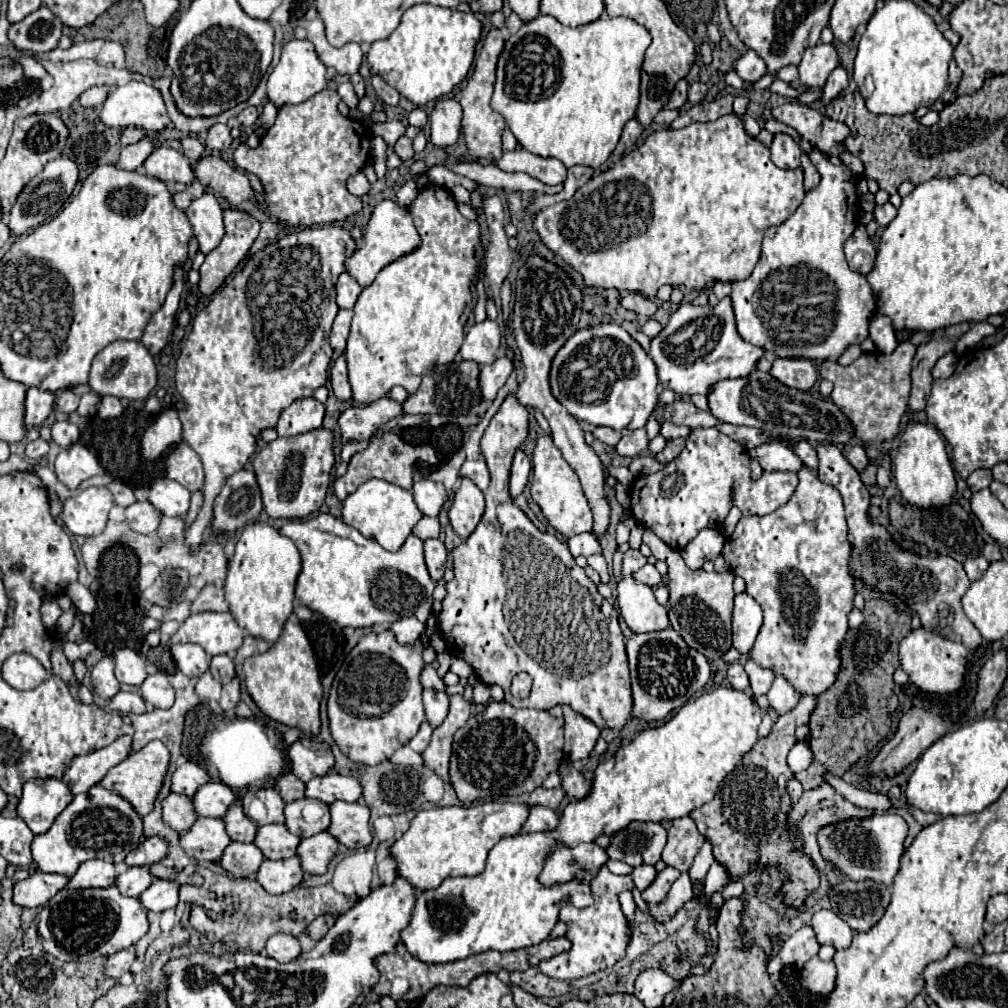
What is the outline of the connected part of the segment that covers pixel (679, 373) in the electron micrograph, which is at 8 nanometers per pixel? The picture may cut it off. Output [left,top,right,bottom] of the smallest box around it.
[648,296,764,396]

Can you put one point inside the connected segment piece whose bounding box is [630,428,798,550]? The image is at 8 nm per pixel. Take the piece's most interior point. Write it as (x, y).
(695, 492)

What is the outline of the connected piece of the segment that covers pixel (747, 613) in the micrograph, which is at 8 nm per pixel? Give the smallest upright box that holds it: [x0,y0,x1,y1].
[732,594,762,654]

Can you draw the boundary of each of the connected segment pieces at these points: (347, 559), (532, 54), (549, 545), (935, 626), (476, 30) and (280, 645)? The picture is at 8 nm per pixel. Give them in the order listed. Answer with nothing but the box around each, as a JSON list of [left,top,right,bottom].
[[280,514,436,628],[492,14,650,168],[440,396,632,730],[816,444,982,650],[366,4,482,106],[244,614,322,736]]

